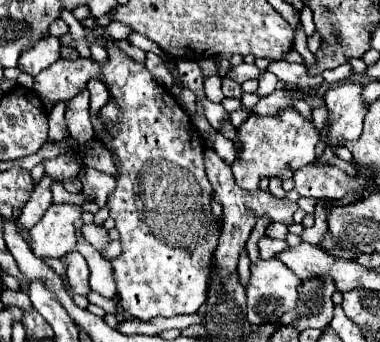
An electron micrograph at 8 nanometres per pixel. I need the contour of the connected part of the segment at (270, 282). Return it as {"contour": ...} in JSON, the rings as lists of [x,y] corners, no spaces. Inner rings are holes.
{"contour":[[[270,259],[270,261],[260,261],[256,265],[250,265],[250,283],[246,287],[246,295],[248,295],[248,321],[252,325],[264,325],[264,323],[278,323],[280,317],[294,309],[298,305],[298,287],[302,285],[300,279],[296,279],[296,275],[284,267],[284,263],[280,263],[278,259]]]}

